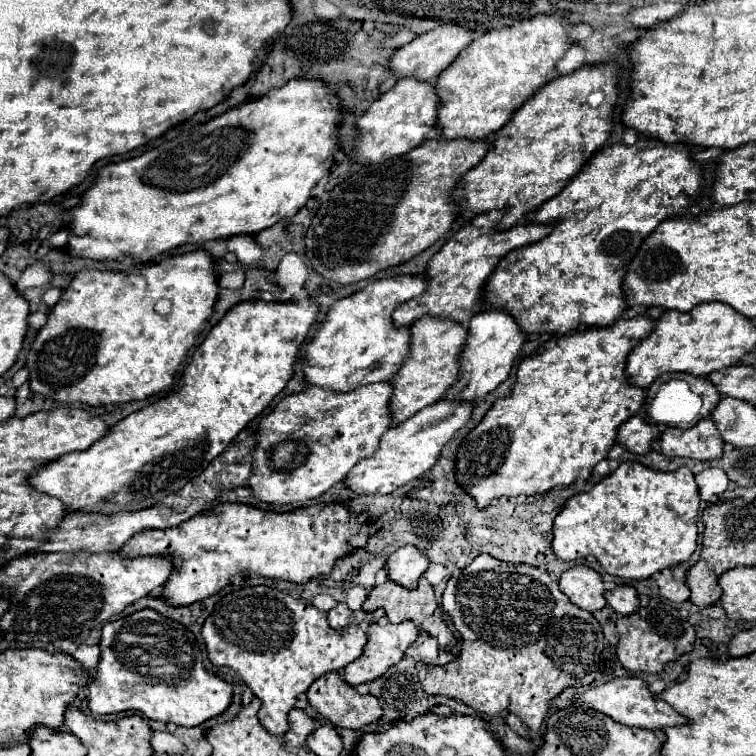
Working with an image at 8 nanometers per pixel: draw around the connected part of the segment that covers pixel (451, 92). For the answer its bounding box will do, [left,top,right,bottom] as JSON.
[434,13,570,141]

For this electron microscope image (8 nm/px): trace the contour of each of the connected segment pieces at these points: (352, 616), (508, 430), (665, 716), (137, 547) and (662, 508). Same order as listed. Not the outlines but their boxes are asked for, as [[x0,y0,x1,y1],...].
[[328,603,366,629],[454,315,654,509],[576,677,688,731],[118,503,366,607],[552,461,700,579]]

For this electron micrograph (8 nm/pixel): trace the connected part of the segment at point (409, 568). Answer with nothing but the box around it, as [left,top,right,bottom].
[386,545,430,589]

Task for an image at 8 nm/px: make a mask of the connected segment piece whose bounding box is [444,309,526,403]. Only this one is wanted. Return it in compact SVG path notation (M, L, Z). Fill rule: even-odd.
M502 309L476 313L476 317L472 317L468 325L468 337L460 353L458 381L446 391L444 397L452 401L470 401L470 403L480 401L484 395L488 395L502 381L508 379L512 361L524 343L526 343L526 335L518 329L516 321Z

